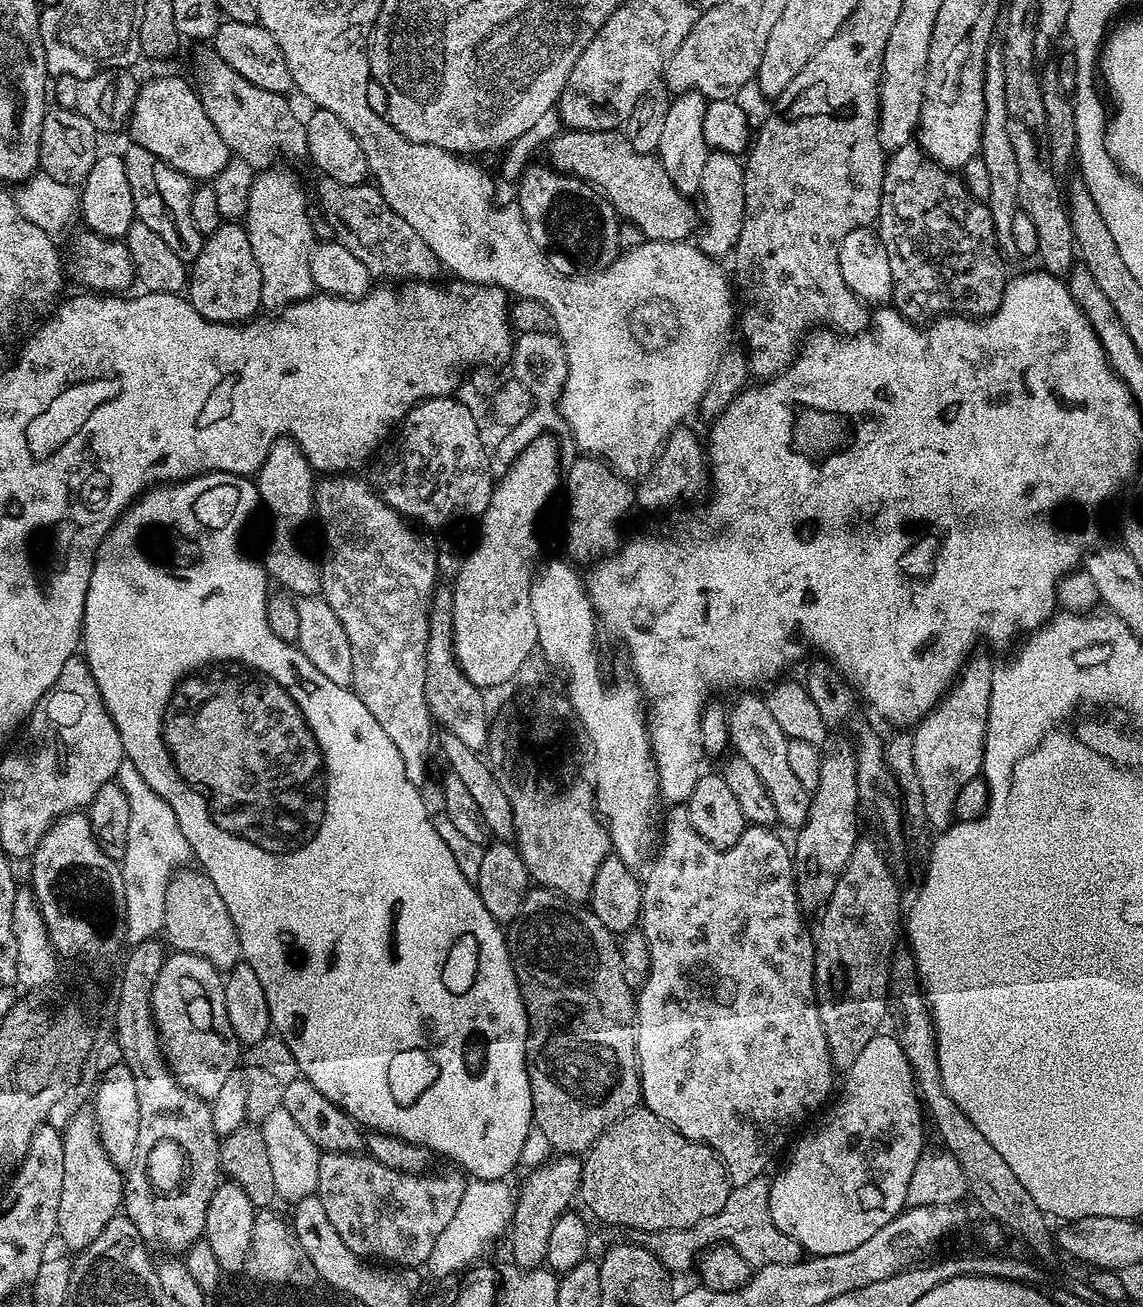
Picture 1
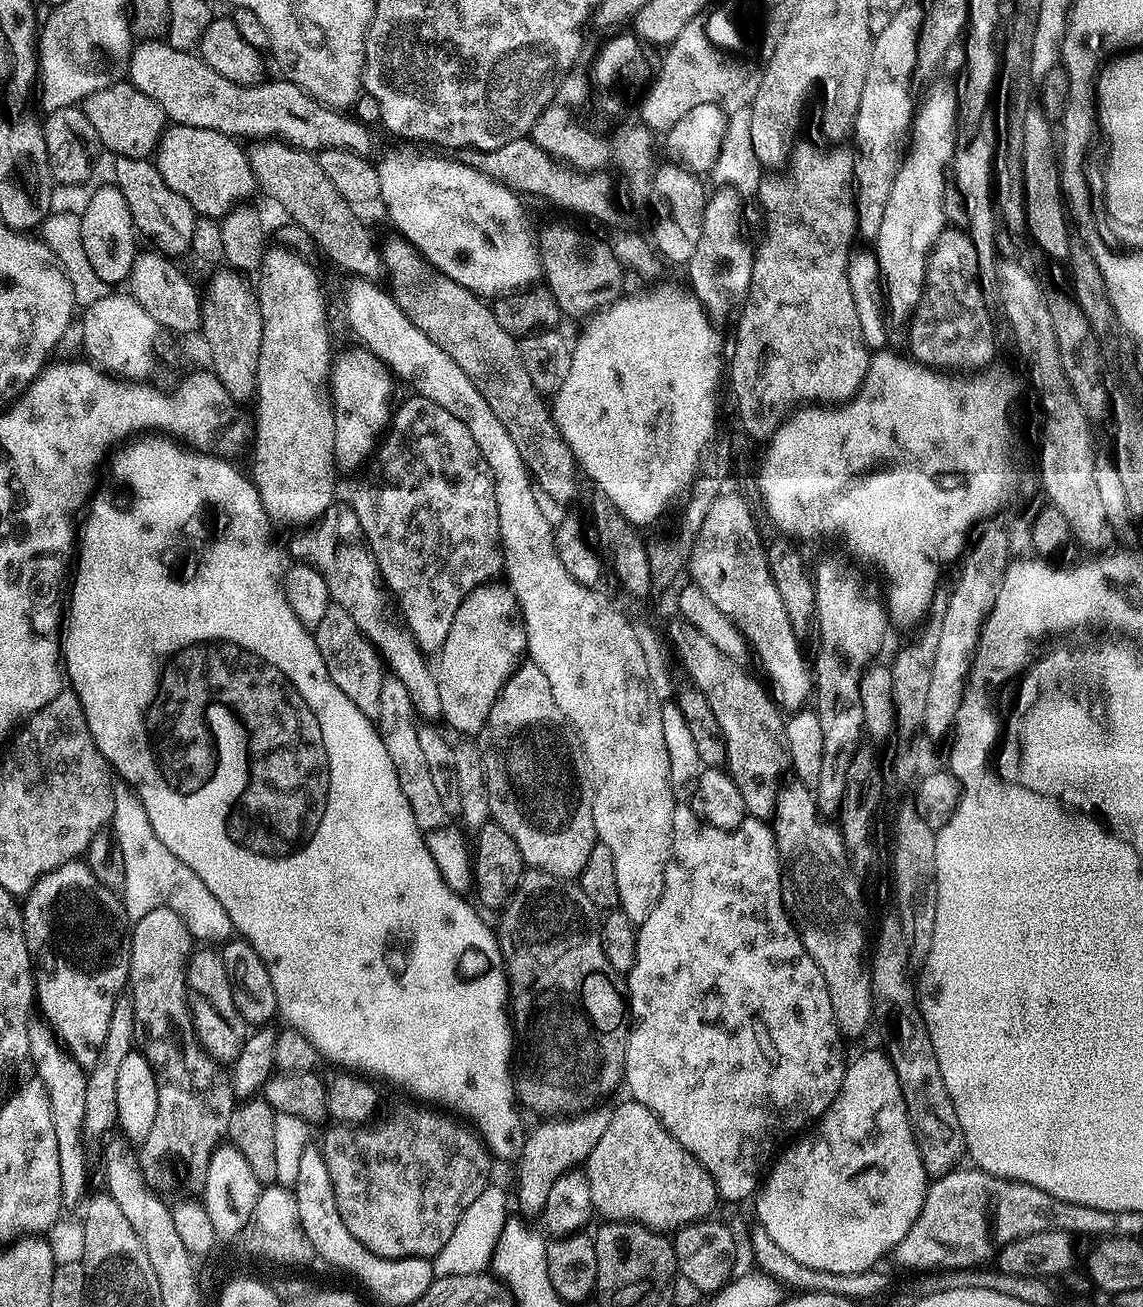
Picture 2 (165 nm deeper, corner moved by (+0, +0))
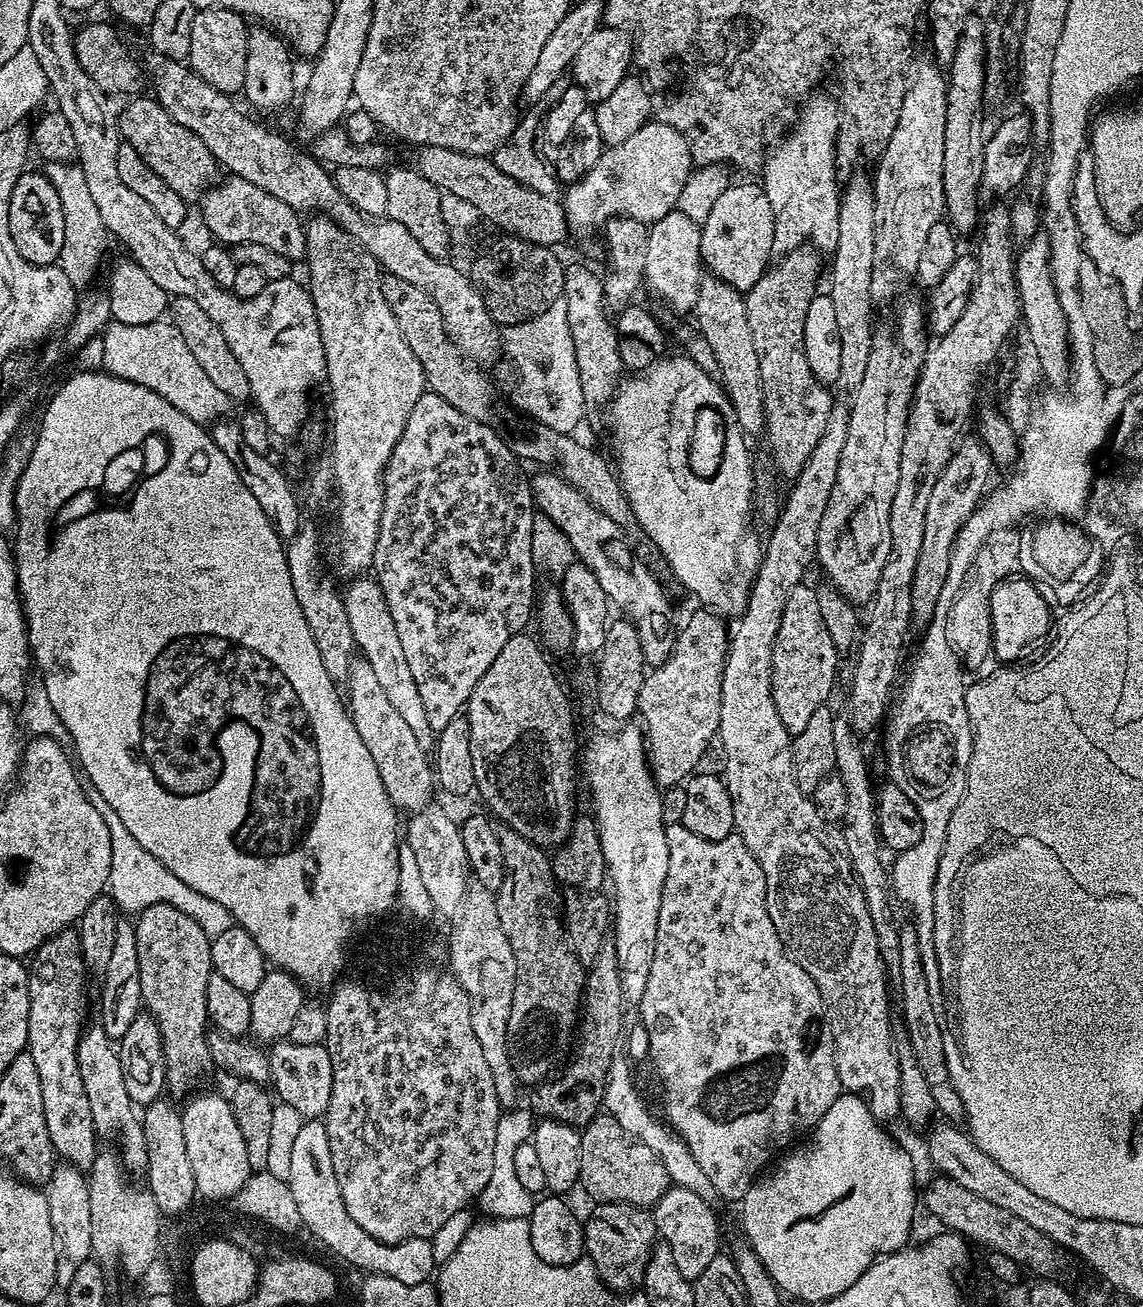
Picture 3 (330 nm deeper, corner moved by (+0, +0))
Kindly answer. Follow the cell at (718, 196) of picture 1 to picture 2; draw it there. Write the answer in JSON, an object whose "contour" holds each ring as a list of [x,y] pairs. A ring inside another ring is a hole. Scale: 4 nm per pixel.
{"contour":[[[723,186],[717,187],[715,191],[713,196],[711,193],[704,201],[701,233],[698,234],[698,244],[694,246],[686,271],[692,283],[692,295],[703,305],[709,319],[720,324],[731,314],[734,306],[743,305],[748,295],[754,252],[740,234],[741,193],[735,188]]]}

